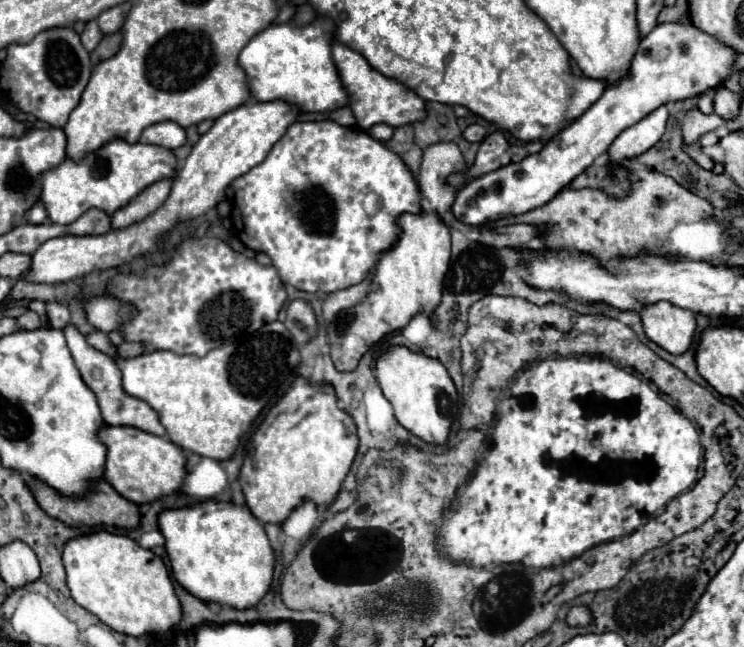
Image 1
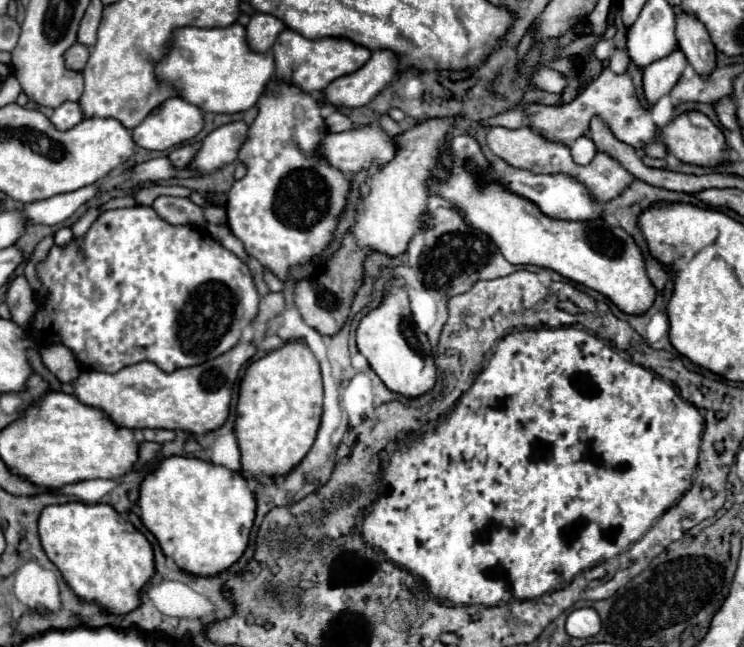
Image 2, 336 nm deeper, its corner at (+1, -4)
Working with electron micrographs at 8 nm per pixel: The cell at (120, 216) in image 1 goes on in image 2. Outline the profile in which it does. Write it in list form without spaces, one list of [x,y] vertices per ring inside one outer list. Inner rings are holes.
[[[230,122],[226,126],[216,128],[204,138],[200,152],[192,160],[192,168],[200,170],[202,174],[210,174],[238,158],[238,150],[248,136],[246,122]]]

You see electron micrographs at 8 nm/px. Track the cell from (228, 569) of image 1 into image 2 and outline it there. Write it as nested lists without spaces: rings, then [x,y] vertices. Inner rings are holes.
[[[168,456],[158,462],[156,470],[150,472],[140,484],[140,520],[156,536],[166,558],[172,558],[178,568],[198,574],[214,576],[230,568],[246,550],[250,528],[254,522],[256,500],[242,472],[232,472],[212,462],[190,458],[190,456]]]

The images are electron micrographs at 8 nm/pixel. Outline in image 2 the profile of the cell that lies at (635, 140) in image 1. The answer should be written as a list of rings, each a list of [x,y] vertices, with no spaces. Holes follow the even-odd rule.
[[[680,48],[648,64],[644,68],[644,94],[648,102],[656,104],[664,94],[668,94],[670,88],[674,88],[674,84],[678,82],[678,76],[682,76],[682,72],[686,70],[686,66],[688,60]]]

